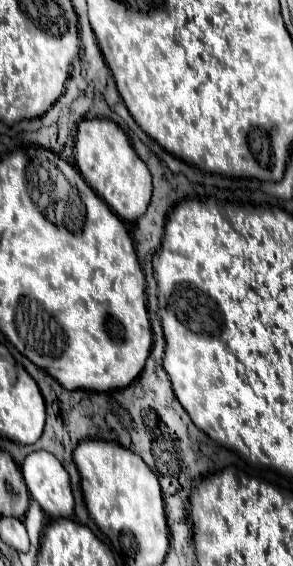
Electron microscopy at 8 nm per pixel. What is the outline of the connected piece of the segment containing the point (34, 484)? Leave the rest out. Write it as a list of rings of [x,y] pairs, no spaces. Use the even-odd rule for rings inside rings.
[[[31,452],[21,464],[25,484],[31,498],[43,506],[43,512],[51,518],[71,518],[75,500],[69,484],[69,474],[63,464],[49,452]]]

